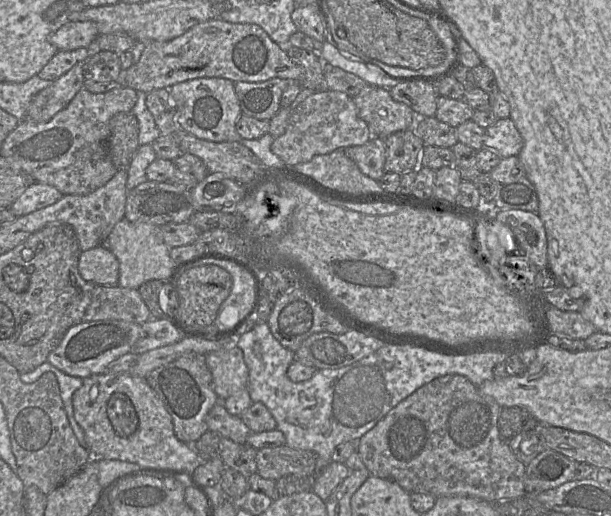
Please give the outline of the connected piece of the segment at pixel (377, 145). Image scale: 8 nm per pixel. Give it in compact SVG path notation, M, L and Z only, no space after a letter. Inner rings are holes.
M371 136L371 139L365 144L347 147L344 151L357 164L361 172L370 178L378 180L385 173L386 147L384 138Z

